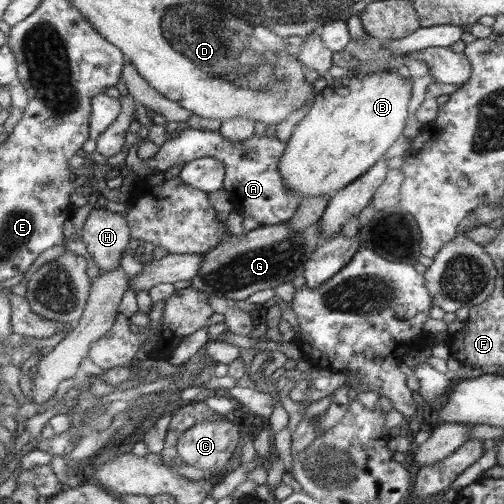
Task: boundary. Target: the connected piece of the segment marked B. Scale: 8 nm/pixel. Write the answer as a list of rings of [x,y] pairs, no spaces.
[[[404,69],[394,72],[377,71],[360,78],[333,80],[322,94],[313,100],[310,111],[296,124],[288,141],[288,148],[279,168],[284,183],[290,191],[296,191],[300,198],[332,196],[350,182],[372,168],[388,149],[398,140],[408,120],[408,105],[413,80]]]

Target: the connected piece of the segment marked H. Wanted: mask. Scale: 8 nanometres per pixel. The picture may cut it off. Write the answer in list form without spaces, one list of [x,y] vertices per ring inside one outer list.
[[[107,205],[92,209],[80,232],[87,251],[100,268],[100,275],[120,267],[122,254],[129,250],[131,233],[121,209]]]

